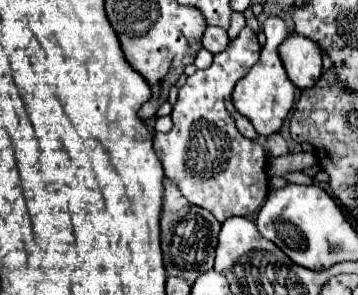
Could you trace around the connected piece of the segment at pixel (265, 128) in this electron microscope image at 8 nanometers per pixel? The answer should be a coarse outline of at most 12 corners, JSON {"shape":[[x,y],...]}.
{"shape":[[268,17],[260,61],[236,83],[236,111],[258,133],[280,131],[296,99],[278,55],[290,35]]}

